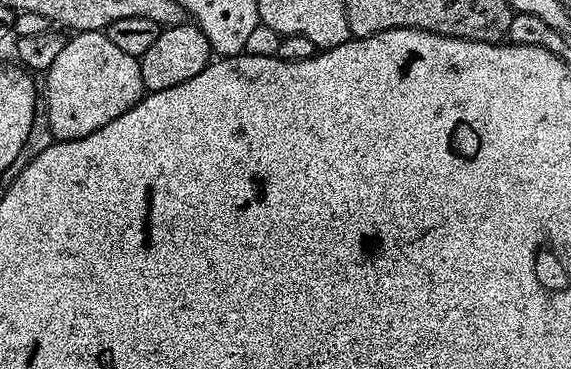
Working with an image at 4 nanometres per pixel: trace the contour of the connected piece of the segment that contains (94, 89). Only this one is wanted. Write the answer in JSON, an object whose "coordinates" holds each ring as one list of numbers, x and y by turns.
{"coordinates":[[78,32,66,39,63,50,51,62,49,71,44,73,43,116,49,119,49,128,57,140,78,140,87,134,95,134,107,122,115,122,119,114,131,110,146,95,143,86,140,59,132,57,126,51,119,50,105,32]]}

